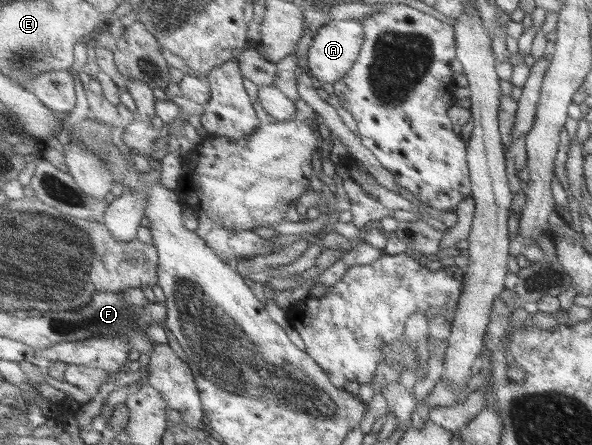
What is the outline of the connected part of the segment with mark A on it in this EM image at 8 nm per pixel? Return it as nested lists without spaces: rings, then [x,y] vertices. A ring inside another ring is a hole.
[[[330,20],[317,32],[307,51],[310,74],[325,84],[334,85],[347,76],[360,55],[364,43],[364,26],[360,20]]]

